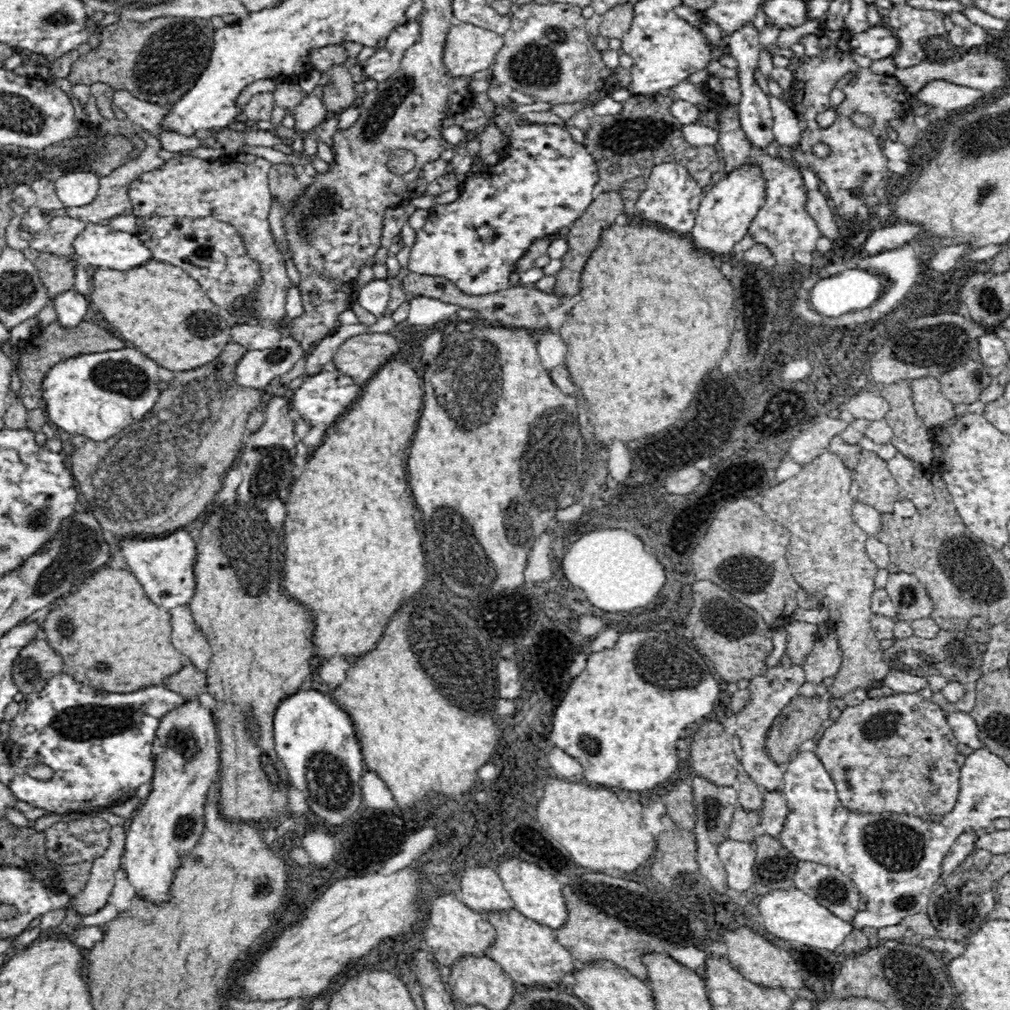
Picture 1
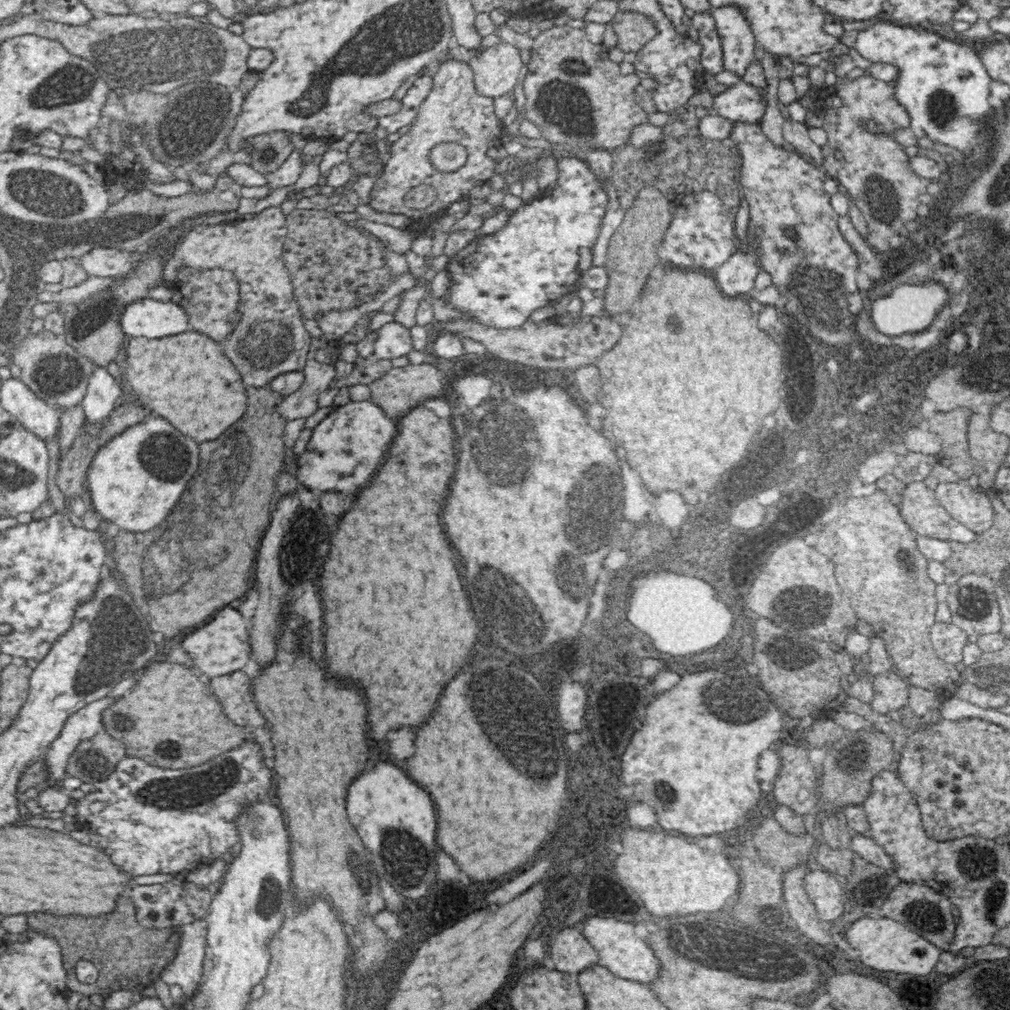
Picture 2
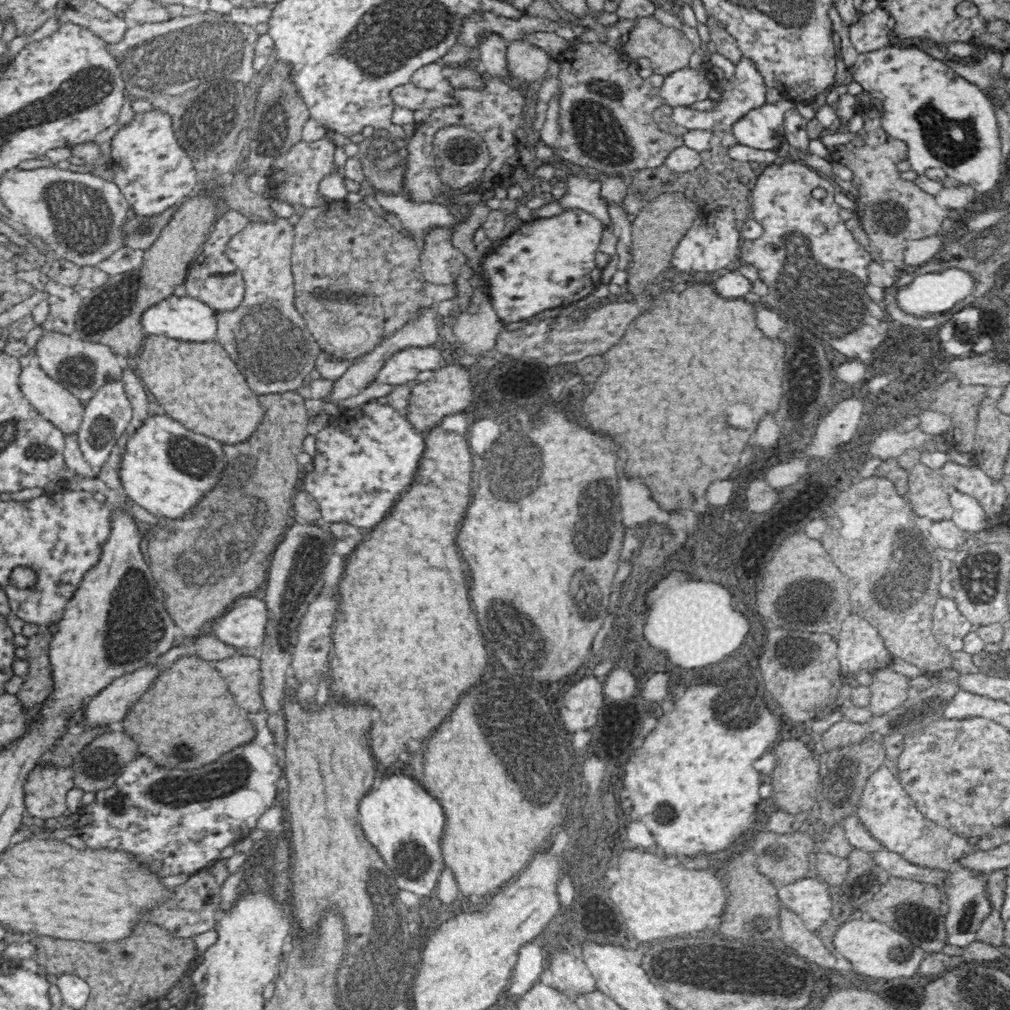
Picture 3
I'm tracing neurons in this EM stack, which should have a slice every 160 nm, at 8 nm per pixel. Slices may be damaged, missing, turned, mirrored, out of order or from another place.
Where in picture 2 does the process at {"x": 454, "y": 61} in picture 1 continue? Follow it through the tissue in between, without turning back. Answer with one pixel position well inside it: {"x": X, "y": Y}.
{"x": 496, "y": 72}

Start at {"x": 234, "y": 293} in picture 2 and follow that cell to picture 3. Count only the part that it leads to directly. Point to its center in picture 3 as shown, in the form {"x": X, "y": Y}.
{"x": 211, "y": 277}

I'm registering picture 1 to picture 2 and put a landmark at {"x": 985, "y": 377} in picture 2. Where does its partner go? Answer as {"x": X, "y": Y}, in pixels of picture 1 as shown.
{"x": 944, "y": 351}

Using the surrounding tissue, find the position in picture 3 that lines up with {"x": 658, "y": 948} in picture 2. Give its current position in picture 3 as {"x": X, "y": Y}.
{"x": 637, "y": 962}

